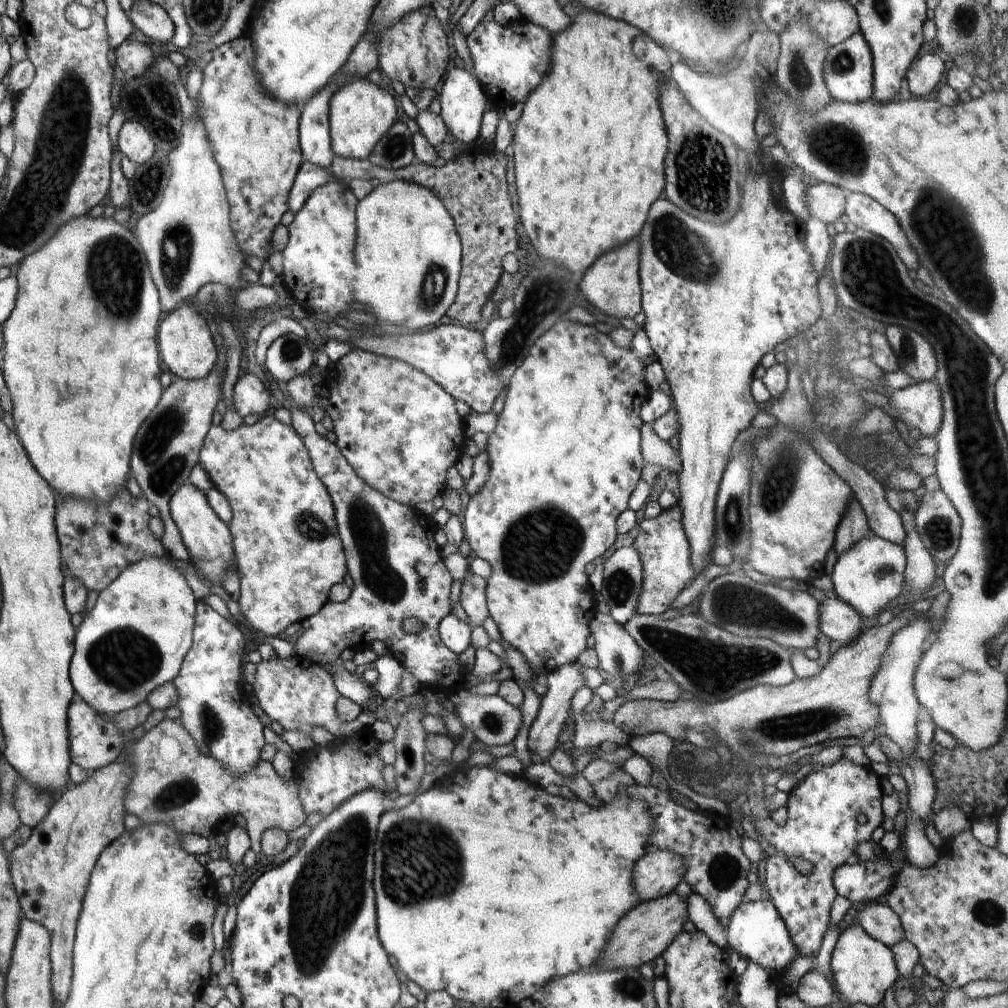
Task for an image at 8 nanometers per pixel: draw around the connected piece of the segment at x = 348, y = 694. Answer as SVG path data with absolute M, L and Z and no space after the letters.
M341 660L328 664L333 666L334 684L342 697L349 698L352 702L361 706L363 710L372 698L378 699L376 692L372 688L367 687L360 681L359 677L355 677L342 666L343 662Z

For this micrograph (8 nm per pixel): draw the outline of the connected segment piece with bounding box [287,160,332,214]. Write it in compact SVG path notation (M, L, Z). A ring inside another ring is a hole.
M302 160L287 198L287 210L296 214L302 208L310 193L314 192L316 188L328 184L330 177L332 177L330 170L327 171L316 167L311 162Z

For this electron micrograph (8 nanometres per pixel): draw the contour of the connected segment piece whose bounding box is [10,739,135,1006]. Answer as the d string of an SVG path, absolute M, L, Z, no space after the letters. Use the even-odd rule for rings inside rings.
M132 739L125 740L121 754L113 763L96 769L92 776L83 782L64 790L56 798L55 803L51 804L45 820L31 830L28 840L10 853L12 877L16 891L20 894L22 912L27 919L38 924L46 924L45 927L50 928L50 932L54 932L54 1004L58 1004L58 1006L64 1006L69 1000L71 978L73 977L75 928L82 910L90 875L102 850L126 831L124 818L127 814L127 789L135 774L132 752L134 743Z

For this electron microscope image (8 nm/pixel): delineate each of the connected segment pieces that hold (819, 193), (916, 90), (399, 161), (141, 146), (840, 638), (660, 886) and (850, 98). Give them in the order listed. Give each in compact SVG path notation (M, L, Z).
M819 183L806 188L808 219L822 220L826 224L838 221L845 213L847 194L833 184Z
M935 52L916 57L905 74L906 84L912 96L918 99L928 96L942 78L942 72L944 61Z
M396 122L374 146L367 160L380 168L400 170L414 160L413 134L407 124Z
M127 120L123 124L119 132L118 148L124 157L128 157L137 166L148 162L156 152L152 136L145 125L135 120Z
M838 596L821 599L818 614L819 632L830 640L836 640L843 647L857 639L861 616Z
M654 849L640 859L633 868L633 883L642 901L649 901L670 893L683 880L687 867L683 856L669 850Z
M861 33L853 34L840 44L828 48L824 62L824 80L834 104L866 102L873 93L873 78L871 50Z

